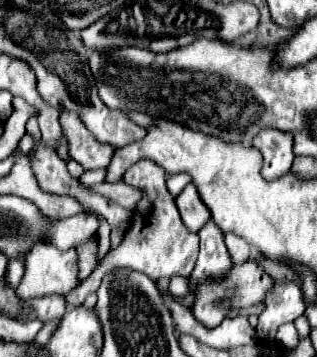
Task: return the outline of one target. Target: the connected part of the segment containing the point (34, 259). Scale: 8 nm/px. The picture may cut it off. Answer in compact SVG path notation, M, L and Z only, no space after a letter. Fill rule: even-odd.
M35 244L25 256L25 276L21 284L17 286L17 294L21 298L39 298L39 296L51 296L51 294L61 294L67 296L71 290L75 290L79 282L79 262L75 250L59 252L51 244Z

